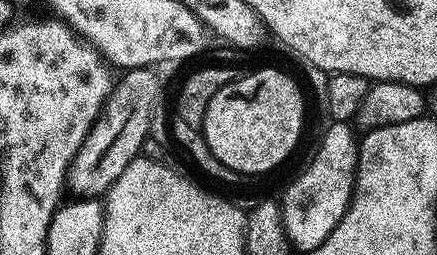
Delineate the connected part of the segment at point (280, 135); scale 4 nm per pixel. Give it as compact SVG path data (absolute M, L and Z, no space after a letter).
M255 69L236 76L205 111L201 130L205 143L225 167L247 173L267 173L275 169L299 145L303 133L303 93L287 73L279 69Z

